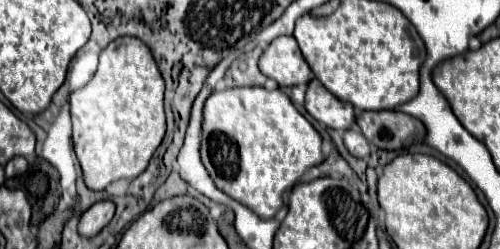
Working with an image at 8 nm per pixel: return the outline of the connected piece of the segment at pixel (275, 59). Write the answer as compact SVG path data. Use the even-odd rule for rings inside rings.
M293 37L275 39L267 51L263 51L259 69L263 75L275 79L281 87L307 85L311 81L311 69L299 51L299 45Z

